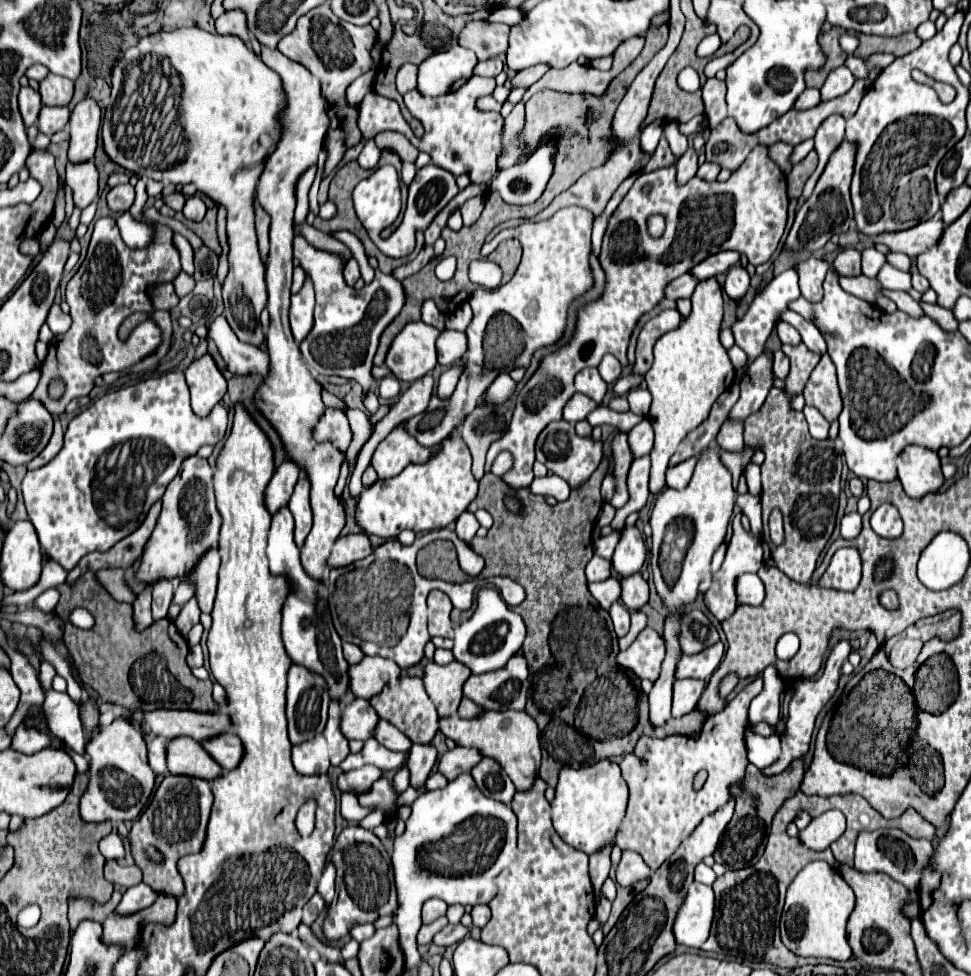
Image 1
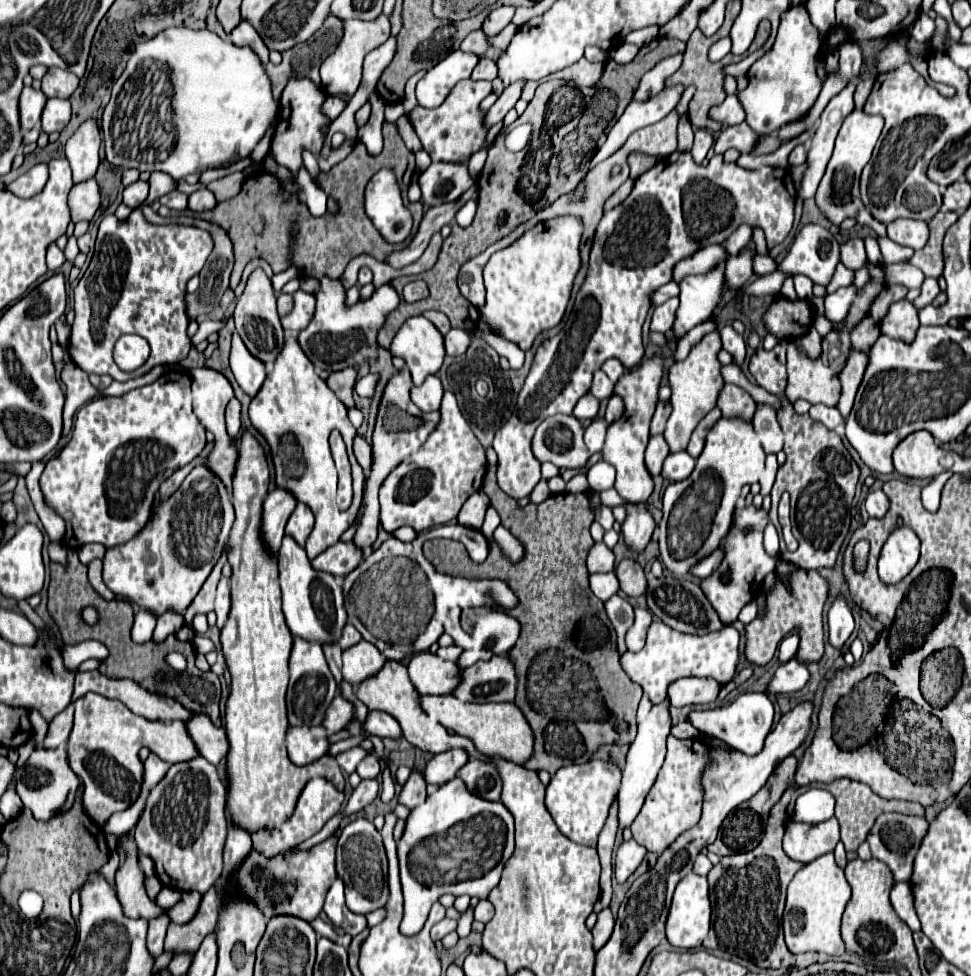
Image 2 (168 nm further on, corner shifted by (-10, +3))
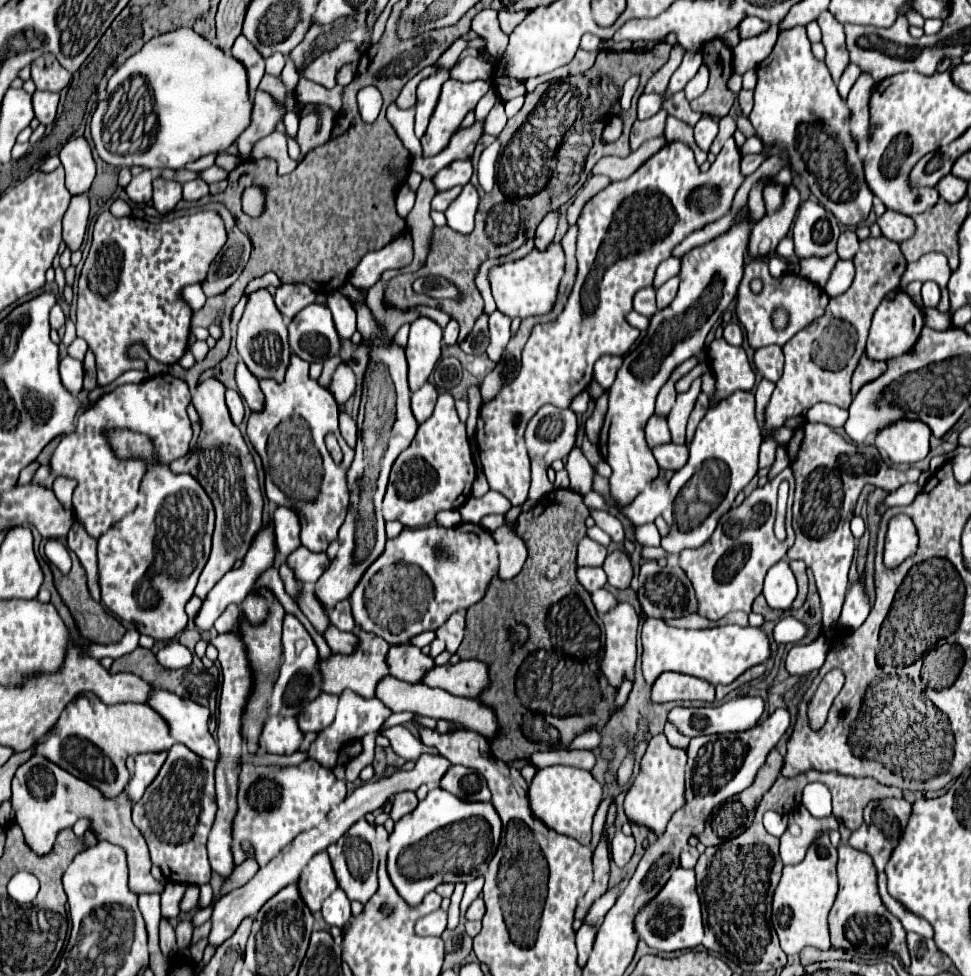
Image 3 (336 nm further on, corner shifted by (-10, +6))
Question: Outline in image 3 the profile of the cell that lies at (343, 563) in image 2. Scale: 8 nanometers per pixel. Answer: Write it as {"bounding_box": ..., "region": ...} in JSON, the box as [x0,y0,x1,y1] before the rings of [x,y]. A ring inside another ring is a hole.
{"bounding_box":[286,545,330,585],"region":[[[300,545],[286,557],[286,565],[294,571],[294,577],[306,585],[306,583],[316,583],[330,565],[330,561],[326,553],[312,553],[310,549]]]}

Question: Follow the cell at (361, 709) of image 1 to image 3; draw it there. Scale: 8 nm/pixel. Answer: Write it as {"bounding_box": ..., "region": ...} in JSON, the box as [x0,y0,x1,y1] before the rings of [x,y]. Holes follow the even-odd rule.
{"bounding_box":[296,693,338,733],"region":[[[320,693],[314,701],[310,701],[308,705],[304,705],[302,711],[296,715],[298,727],[304,733],[306,731],[314,731],[314,733],[322,731],[324,727],[328,727],[334,721],[336,703],[338,703],[338,697],[336,695]]]}

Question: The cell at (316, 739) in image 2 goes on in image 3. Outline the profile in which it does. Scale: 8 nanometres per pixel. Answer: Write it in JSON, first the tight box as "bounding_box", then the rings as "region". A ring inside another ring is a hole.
{"bounding_box":[260,717,302,755],"region":[[[268,717],[262,733],[260,733],[260,747],[266,753],[278,755],[292,755],[298,751],[302,743],[302,731],[298,731],[298,723],[294,717]]]}

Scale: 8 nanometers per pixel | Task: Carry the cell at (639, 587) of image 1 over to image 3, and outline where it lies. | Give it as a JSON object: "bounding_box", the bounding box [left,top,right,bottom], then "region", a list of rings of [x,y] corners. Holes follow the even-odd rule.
{"bounding_box":[602,551,632,589],"region":[[[612,551],[608,553],[608,557],[604,559],[602,563],[602,569],[608,577],[608,583],[616,589],[626,589],[630,587],[630,581],[632,581],[632,565],[630,565],[630,559],[624,551]]]}

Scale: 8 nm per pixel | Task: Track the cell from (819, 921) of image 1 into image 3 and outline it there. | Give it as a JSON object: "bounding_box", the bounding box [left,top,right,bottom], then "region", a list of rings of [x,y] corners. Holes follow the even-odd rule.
{"bounding_box":[772,833,838,955],"region":[[[820,833],[798,865],[782,869],[782,877],[772,899],[772,927],[778,933],[780,947],[786,955],[800,953],[806,945],[830,949],[828,913],[832,909],[834,895],[838,893],[837,861],[837,850],[828,835]]]}

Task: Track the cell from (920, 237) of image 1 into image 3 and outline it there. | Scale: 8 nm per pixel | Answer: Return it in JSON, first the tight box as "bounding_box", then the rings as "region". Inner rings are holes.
{"bounding_box":[878,209,914,243],"region":[[[888,209],[882,217],[878,217],[878,225],[882,229],[882,235],[896,243],[910,239],[910,235],[914,233],[914,221],[902,213],[892,211],[892,209]]]}

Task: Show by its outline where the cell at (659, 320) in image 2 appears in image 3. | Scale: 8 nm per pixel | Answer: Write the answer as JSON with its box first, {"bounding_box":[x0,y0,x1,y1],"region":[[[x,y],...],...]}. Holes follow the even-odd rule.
{"bounding_box":[656,277,680,307],"region":[[[672,277],[668,279],[658,291],[656,291],[656,301],[658,301],[658,307],[666,307],[666,303],[670,303],[678,291],[678,283],[680,283],[680,277]]]}

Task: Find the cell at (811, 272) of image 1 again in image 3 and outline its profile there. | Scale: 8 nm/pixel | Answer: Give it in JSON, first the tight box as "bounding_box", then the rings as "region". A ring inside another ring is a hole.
{"bounding_box":[794,201,840,259],"region":[[[802,201],[794,223],[794,245],[800,259],[812,255],[828,255],[836,251],[840,235],[838,221],[820,203]]]}

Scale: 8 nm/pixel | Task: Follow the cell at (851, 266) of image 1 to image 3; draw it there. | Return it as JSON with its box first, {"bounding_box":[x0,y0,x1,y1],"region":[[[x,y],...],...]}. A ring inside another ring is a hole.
{"bounding_box":[836,229,858,259],"region":[[[850,229],[844,231],[844,233],[840,233],[840,237],[838,237],[838,249],[836,249],[838,257],[840,259],[852,259],[856,255],[856,251],[858,251],[858,237],[856,237],[856,233],[850,231]]]}

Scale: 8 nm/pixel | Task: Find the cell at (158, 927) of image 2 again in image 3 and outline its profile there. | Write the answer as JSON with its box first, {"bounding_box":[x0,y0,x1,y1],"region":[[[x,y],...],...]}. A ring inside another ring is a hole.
{"bounding_box":[162,883,186,919],"region":[[[168,883],[162,893],[162,915],[172,919],[180,913],[180,901],[186,891],[186,883]]]}

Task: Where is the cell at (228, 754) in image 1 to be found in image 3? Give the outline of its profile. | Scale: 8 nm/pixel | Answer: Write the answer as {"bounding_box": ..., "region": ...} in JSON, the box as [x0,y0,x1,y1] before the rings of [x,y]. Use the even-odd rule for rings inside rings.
{"bounding_box":[146,687,218,761],"region":[[[152,687],[150,695],[148,695],[148,701],[146,705],[150,705],[154,711],[158,711],[158,715],[162,715],[162,719],[168,723],[170,727],[170,737],[182,745],[186,745],[190,751],[194,751],[196,755],[202,755],[210,761],[218,761],[218,745],[214,741],[214,737],[210,735],[208,731],[208,717],[210,717],[210,711],[190,699],[182,699],[170,691],[164,691],[164,689],[156,689]]]}

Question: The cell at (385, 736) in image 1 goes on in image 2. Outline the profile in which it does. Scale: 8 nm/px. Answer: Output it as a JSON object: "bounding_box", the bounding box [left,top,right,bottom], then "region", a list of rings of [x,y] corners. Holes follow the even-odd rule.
{"bounding_box":[364,710,402,740],"region":[[[378,710],[370,712],[364,728],[370,734],[378,736],[378,738],[392,738],[392,740],[402,738],[402,730],[400,730],[398,722],[390,714],[386,714],[386,712],[378,712]]]}

